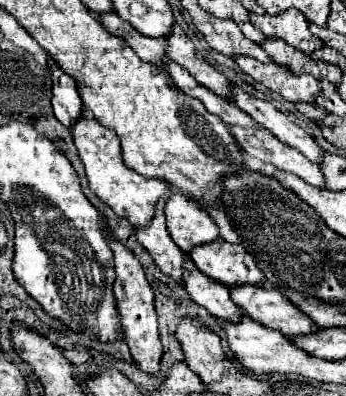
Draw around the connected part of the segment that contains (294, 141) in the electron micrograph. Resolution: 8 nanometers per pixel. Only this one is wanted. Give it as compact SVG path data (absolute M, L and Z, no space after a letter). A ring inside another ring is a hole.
M231 84L231 94L233 94L233 104L239 110L249 114L259 126L265 126L269 132L273 132L283 144L297 148L311 162L319 164L323 160L323 150L319 148L319 144L303 128L299 128L285 114L281 114L273 104L249 96L235 84Z

